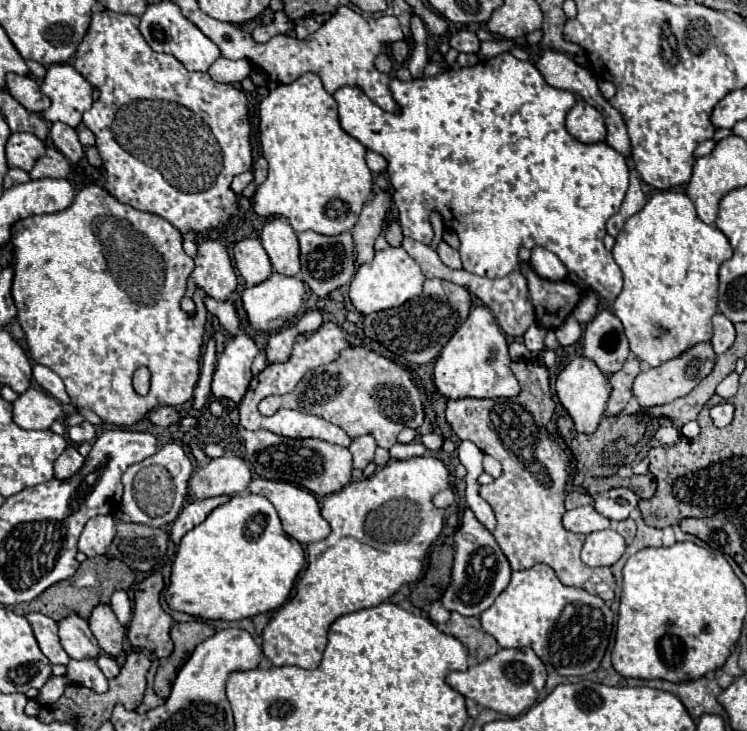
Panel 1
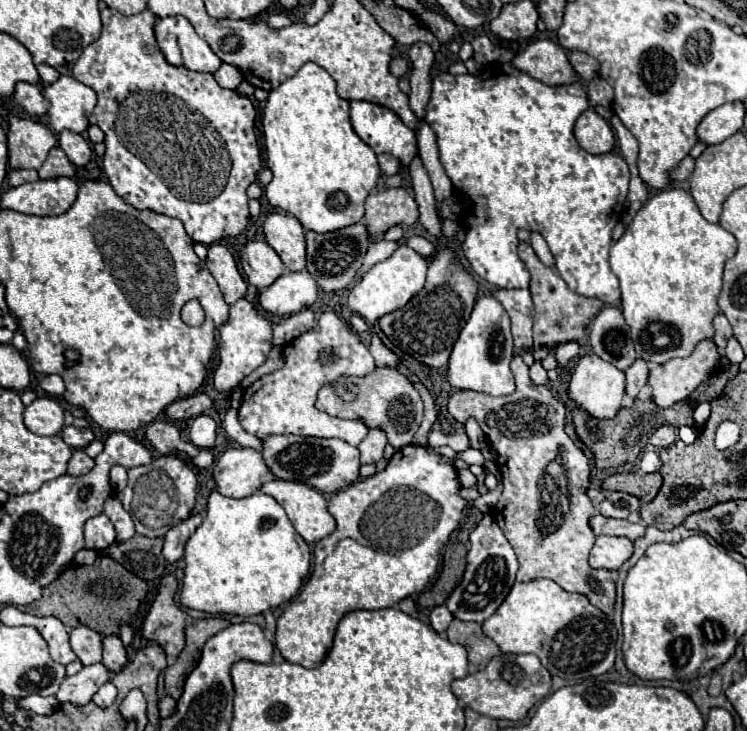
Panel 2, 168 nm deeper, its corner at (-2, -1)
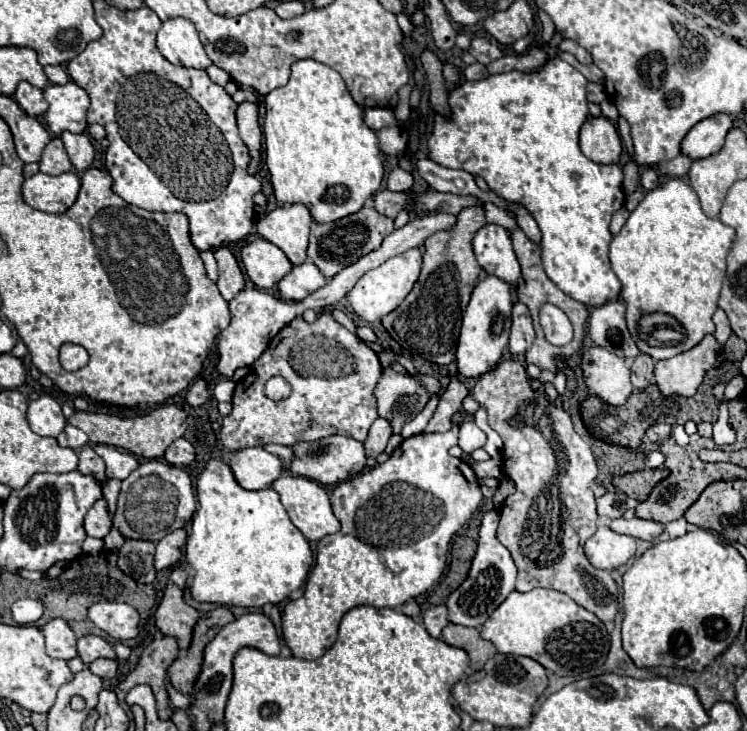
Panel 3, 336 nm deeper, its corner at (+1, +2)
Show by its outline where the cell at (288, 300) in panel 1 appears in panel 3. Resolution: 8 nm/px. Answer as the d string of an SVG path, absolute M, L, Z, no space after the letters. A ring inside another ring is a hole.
M306 259L302 265L292 267L292 271L280 279L278 293L286 301L302 301L306 299L306 295L314 293L324 285L326 285L324 275L310 259Z

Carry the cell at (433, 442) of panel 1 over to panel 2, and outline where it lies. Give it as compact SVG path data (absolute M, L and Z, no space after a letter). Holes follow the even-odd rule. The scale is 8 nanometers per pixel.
M469 448L469 450L461 452L461 454L459 454L459 458L461 458L461 460L465 460L467 464L485 464L483 454L481 454L479 450L475 450L475 448Z

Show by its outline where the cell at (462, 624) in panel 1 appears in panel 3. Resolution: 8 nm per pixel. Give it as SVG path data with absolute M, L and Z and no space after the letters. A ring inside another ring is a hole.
M448 623L444 629L442 629L442 639L448 643L448 645L454 645L454 647L460 647L464 649L468 655L470 655L470 667L474 671L482 669L484 663L496 655L496 647L482 639L478 629L476 627L464 627L464 625L454 625L454 623Z

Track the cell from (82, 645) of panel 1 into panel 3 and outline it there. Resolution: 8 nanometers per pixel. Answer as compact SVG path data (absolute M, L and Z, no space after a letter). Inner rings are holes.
M84 635L78 639L78 655L80 659L90 665L98 657L110 657L116 659L116 653L108 641L104 641L98 635Z

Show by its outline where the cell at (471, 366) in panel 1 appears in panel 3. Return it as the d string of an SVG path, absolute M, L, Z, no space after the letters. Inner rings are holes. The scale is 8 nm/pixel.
M488 275L474 287L462 319L458 347L456 347L456 365L462 377L476 379L496 369L498 361L504 355L504 349L508 347L510 311L512 311L512 295L510 295L510 285L506 281Z

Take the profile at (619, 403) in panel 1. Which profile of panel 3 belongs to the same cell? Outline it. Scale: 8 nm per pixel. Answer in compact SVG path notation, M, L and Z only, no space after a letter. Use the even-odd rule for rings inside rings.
M640 353L634 363L632 363L632 385L636 389L646 389L652 381L652 371L654 371L654 359L650 355Z

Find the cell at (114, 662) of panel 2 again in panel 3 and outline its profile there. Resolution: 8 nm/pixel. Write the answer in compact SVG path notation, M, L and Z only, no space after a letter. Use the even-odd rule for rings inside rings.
M96 659L90 663L90 671L94 675L102 675L102 679L112 679L118 671L118 661L116 659Z

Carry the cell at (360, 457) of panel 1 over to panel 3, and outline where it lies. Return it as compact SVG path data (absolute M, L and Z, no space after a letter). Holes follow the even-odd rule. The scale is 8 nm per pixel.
M376 419L368 431L368 437L364 441L364 449L366 449L366 455L368 457L378 457L384 449L386 449L386 443L392 435L392 427L386 419Z

